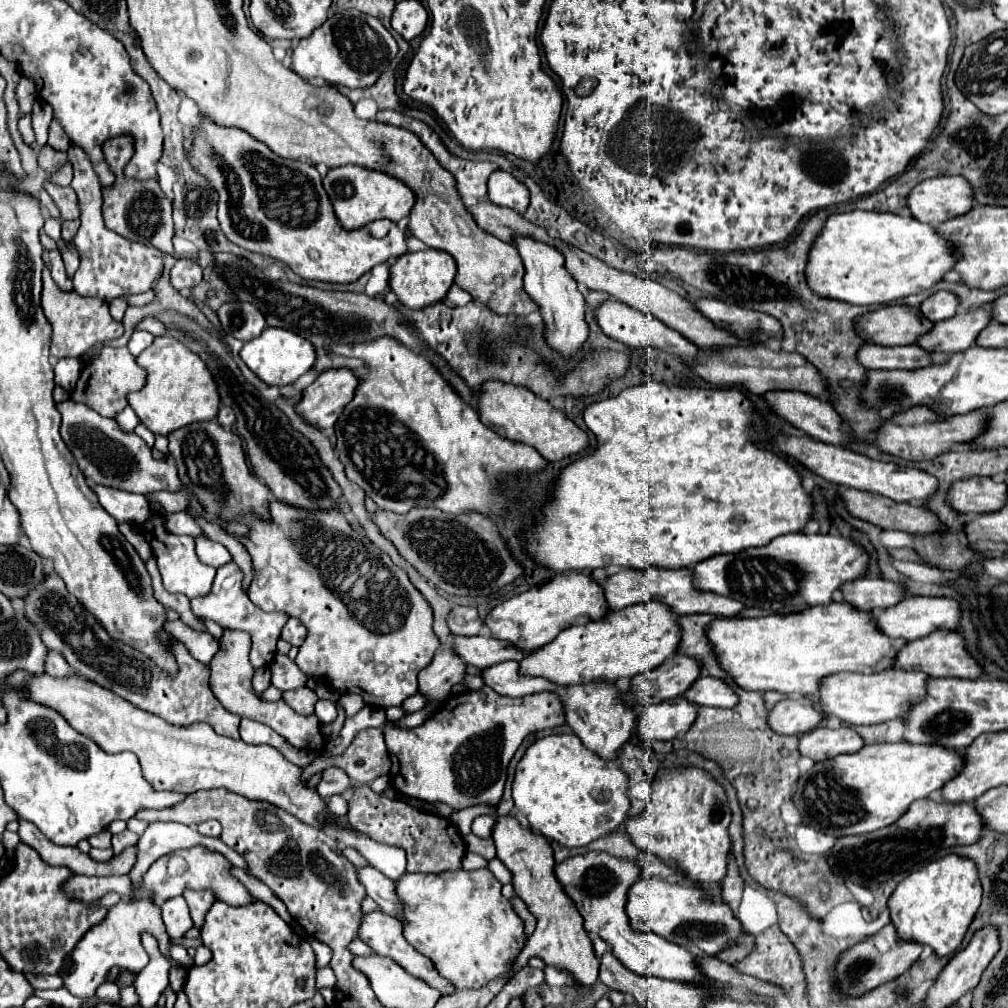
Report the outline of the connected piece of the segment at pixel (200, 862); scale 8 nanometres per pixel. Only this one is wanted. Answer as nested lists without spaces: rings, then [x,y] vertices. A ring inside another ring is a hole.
[[[195,845],[189,849],[177,849],[175,853],[167,853],[167,855],[159,857],[143,875],[139,889],[143,889],[145,893],[153,891],[157,895],[159,905],[171,897],[183,895],[185,889],[193,889],[193,891],[201,891],[201,889],[207,891],[209,889],[217,901],[223,901],[223,903],[235,905],[235,907],[251,903],[251,893],[247,891],[247,887],[239,879],[235,879],[231,875],[231,869],[233,869],[233,865],[225,855],[221,855],[213,849],[207,849],[203,845]]]

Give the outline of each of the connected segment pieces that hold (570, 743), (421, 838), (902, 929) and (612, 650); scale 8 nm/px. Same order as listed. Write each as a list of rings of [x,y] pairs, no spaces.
[[[575,733],[547,735],[535,741],[521,757],[513,781],[513,801],[515,807],[529,819],[533,831],[557,841],[563,847],[585,847],[591,841],[617,829],[627,819],[631,807],[627,797],[627,783],[629,777],[617,761],[603,759],[597,753],[591,753],[591,749],[585,749]]]
[[[359,785],[351,793],[347,821],[353,829],[379,843],[403,847],[407,851],[407,871],[411,873],[441,873],[461,867],[465,841],[451,819],[415,809],[401,799],[387,799],[377,795],[369,785]]]
[[[949,853],[943,859],[935,859],[913,871],[897,885],[889,897],[891,923],[895,923],[899,937],[929,945],[943,957],[961,945],[963,935],[979,909],[981,893],[983,887],[975,861]]]
[[[649,601],[647,605],[631,605],[627,609],[611,611],[599,621],[569,627],[545,647],[533,651],[519,665],[521,673],[543,675],[549,681],[557,681],[557,685],[575,685],[593,679],[617,681],[623,677],[631,679],[639,673],[645,673],[647,669],[655,669],[665,659],[675,655],[679,645],[679,617],[671,613],[669,605]]]

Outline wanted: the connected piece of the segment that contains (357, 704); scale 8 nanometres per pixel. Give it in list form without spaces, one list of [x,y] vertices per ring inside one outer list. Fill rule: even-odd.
[[[357,694],[341,695],[338,702],[344,708],[346,717],[356,714],[365,706],[362,697]]]

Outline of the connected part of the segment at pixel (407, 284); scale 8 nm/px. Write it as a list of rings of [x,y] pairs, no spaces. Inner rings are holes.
[[[427,249],[427,251],[405,253],[403,257],[397,257],[389,271],[391,271],[389,285],[391,285],[391,291],[399,297],[399,301],[411,309],[421,309],[441,301],[447,295],[457,273],[457,265],[449,253]]]

